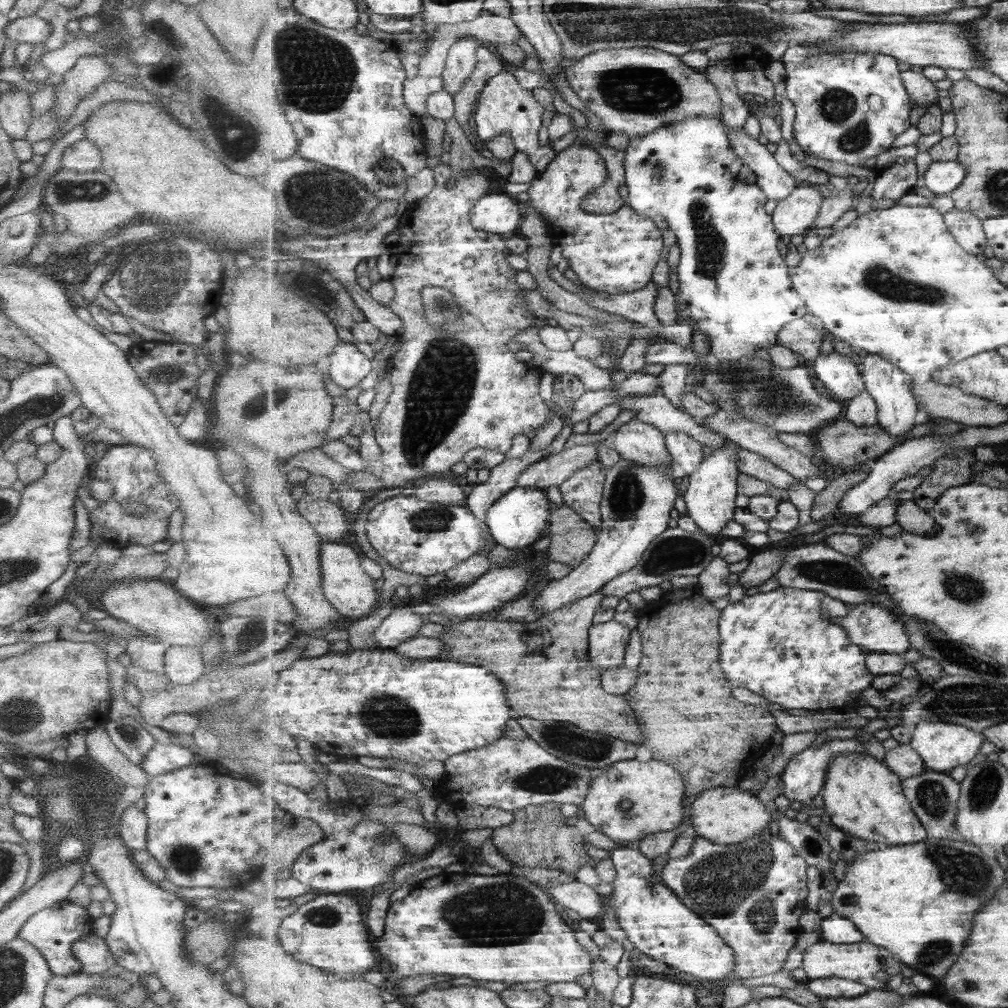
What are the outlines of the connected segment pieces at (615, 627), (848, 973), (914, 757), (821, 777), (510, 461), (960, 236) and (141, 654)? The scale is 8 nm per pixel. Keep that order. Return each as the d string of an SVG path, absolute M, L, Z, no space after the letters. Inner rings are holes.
M613 619L590 628L590 659L602 674L623 664L629 638L631 628Z
M819 939L804 950L802 968L805 970L808 980L846 978L877 990L897 990L905 980L899 970L899 960L893 958L891 951L879 948L871 942L835 944L827 939Z
M899 744L898 747L889 749L884 763L903 781L917 777L927 770L925 761L910 744Z
M855 736L851 739L828 739L819 747L809 747L803 752L796 752L789 764L784 768L785 772L780 776L783 783L782 794L791 801L797 801L805 806L813 807L813 798L823 793L827 771L830 770L830 762L842 752L867 752L866 744Z
M529 448L522 457L507 458L499 466L490 469L489 478L484 483L468 487L466 507L479 519L487 518L489 509L504 494L518 487L519 477L533 463L543 460L548 454L544 450Z
M953 209L944 214L944 219L954 237L971 254L979 254L988 246L982 218L973 213Z
M126 636L130 664L147 672L163 672L163 655L168 646L163 642L147 642L135 636Z

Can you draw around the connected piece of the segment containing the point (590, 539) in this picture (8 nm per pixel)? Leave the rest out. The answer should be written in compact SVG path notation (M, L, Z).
M562 503L551 513L546 534L550 537L548 558L577 568L594 549L598 530L572 506Z

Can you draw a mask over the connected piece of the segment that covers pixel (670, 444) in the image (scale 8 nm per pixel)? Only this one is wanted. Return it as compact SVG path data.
M667 433L666 446L674 458L672 460L677 472L681 476L691 475L699 470L706 460L703 446L697 440L691 439L687 433Z

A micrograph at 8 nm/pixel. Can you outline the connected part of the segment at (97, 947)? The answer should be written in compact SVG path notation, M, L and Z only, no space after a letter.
M92 932L72 944L70 949L80 962L81 973L98 975L115 965L113 955L108 951L102 938Z

